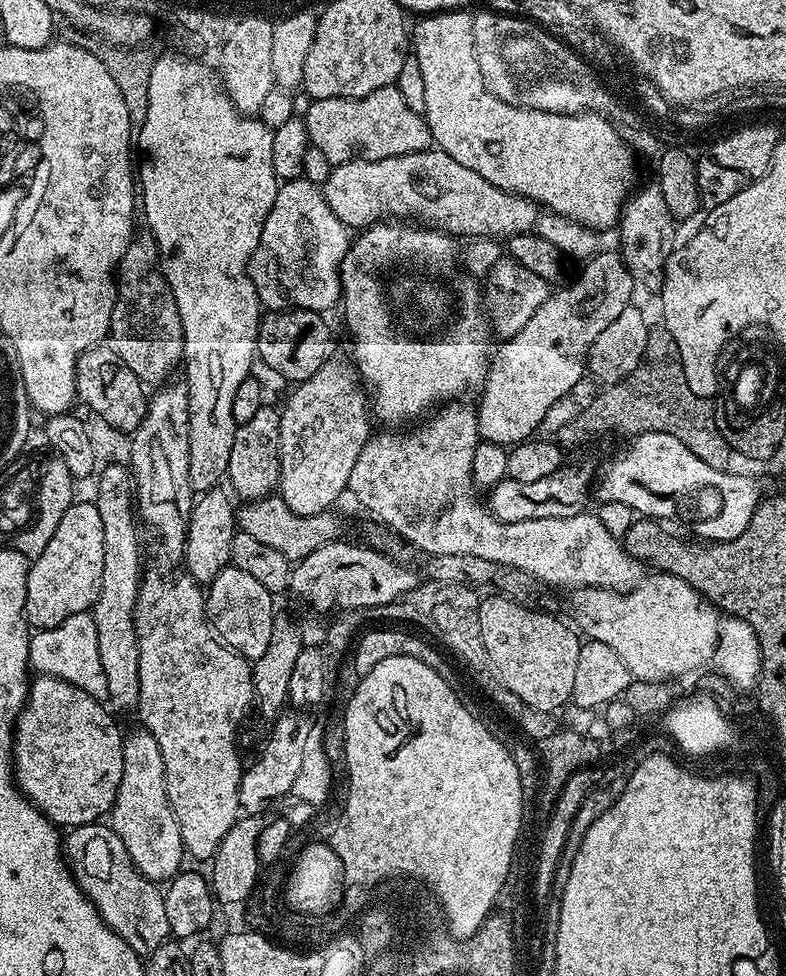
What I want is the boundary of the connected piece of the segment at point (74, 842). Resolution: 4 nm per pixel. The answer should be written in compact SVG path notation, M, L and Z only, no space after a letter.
M97 822L73 828L67 833L62 847L77 884L88 895L88 900L98 910L106 926L110 926L110 930L117 932L142 958L147 957L151 949L169 943L171 928L166 920L165 893L136 869L130 854L126 854L126 846L122 846L122 838L118 838L111 826Z

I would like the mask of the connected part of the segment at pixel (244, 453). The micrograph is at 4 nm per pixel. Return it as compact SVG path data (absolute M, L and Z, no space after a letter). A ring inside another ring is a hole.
M263 406L255 411L250 422L239 425L234 434L234 446L230 446L230 466L226 477L231 491L241 501L255 502L273 495L280 486L280 447L282 434L280 433L280 408Z

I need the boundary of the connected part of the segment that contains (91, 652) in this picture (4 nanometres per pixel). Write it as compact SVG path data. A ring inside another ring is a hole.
M91 611L70 614L70 618L58 622L58 626L33 631L28 638L28 662L37 673L70 682L70 686L86 690L90 698L107 701L106 674L98 654L98 629L94 626Z

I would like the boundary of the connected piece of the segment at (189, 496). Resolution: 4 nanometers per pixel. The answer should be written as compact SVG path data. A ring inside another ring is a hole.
M183 383L174 384L151 393L142 426L138 426L138 430L130 436L130 467L134 477L134 496L138 501L139 519L152 527L153 534L160 539L161 550L170 559L179 561L184 555L184 543L188 538L194 493L190 486L188 457L188 390Z

